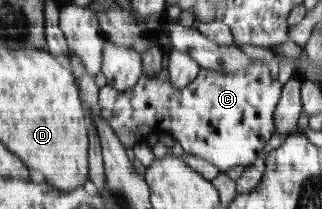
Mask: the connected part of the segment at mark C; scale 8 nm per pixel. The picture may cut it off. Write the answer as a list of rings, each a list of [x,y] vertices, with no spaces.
[[[259,61],[251,62],[247,69],[241,68],[229,73],[202,67],[196,79],[183,89],[177,89],[170,81],[169,70],[162,69],[154,78],[143,73],[139,81],[125,91],[109,85],[102,87],[101,117],[109,122],[109,127],[116,133],[121,145],[125,145],[125,149],[147,143],[148,136],[153,133],[166,133],[179,141],[187,154],[199,156],[225,173],[239,165],[258,165],[256,162],[260,161],[259,155],[275,135],[275,111],[284,95],[284,85],[285,81],[281,81],[277,73],[270,73],[267,65]]]

